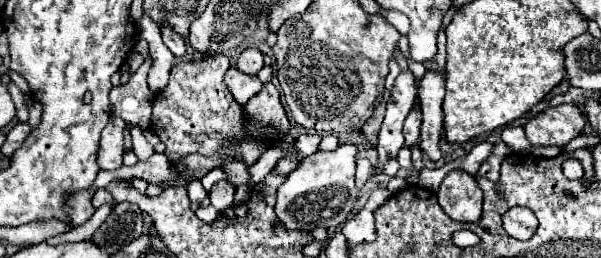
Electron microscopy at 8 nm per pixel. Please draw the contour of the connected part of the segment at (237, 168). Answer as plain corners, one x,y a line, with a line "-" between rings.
240,160
238,162
226,162
224,172
228,174
228,178
234,186
248,184
248,166
244,162
240,162

